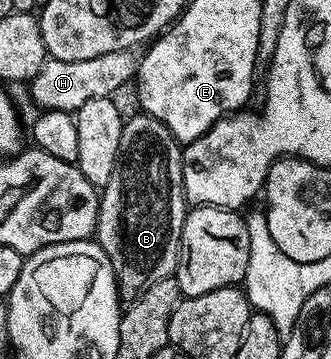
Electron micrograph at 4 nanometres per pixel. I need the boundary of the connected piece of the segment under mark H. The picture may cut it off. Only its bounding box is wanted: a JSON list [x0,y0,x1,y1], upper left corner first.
[29,50,140,112]

